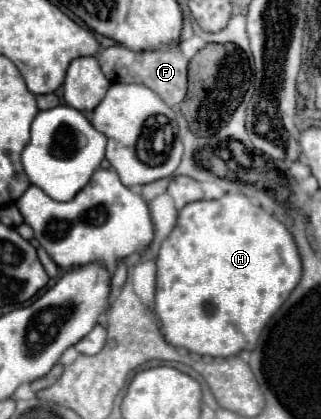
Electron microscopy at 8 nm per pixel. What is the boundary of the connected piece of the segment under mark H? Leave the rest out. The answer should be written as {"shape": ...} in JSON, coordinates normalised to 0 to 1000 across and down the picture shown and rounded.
{"shape":[[[704,461],[698,470],[685,470],[673,480],[604,480],[604,484],[586,484],[573,499],[561,499],[555,532],[548,532],[542,551],[530,556],[530,566],[498,589],[498,604],[486,613],[486,637],[492,637],[492,652],[486,652],[480,747],[498,766],[498,780],[505,780],[505,795],[511,795],[517,814],[530,814],[530,823],[542,823],[542,828],[573,828],[592,842],[648,847],[648,852],[723,852],[723,847],[741,847],[760,833],[785,838],[798,828],[810,790],[829,780],[841,757],[885,728],[891,709],[903,709],[903,699],[916,695],[916,685],[928,680],[935,656],[941,656],[935,609],[928,609],[928,594],[922,594],[916,570],[897,556],[897,547],[860,518],[835,513],[816,494],[791,489],[773,470],[760,470],[748,461]]]}

